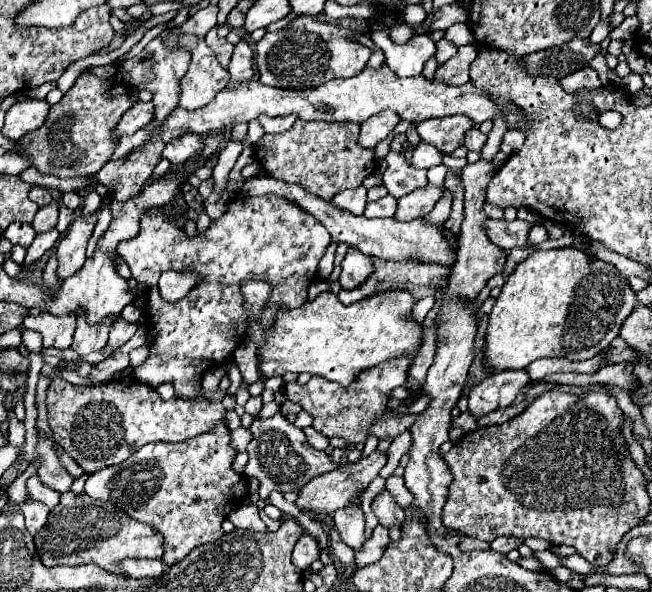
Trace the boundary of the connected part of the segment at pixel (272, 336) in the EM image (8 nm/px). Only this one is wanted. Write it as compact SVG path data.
M383 290L379 294L373 294L373 298L363 298L349 306L343 306L333 292L321 292L313 302L301 308L279 310L271 332L265 334L265 346L257 350L257 354L261 356L261 372L263 376L283 376L285 372L309 372L339 382L341 386L351 386L351 382L355 382L355 378L363 370L371 370L371 366L377 366L379 362L401 356L413 360L415 354L419 354L419 346L423 344L423 322L411 318L413 306L415 298L407 294L407 290Z

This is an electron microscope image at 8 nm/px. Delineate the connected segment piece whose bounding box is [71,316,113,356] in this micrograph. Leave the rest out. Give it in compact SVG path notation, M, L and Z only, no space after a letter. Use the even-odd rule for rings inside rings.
M83 316L77 318L77 330L73 336L73 348L81 354L87 356L89 352L99 352L105 344L107 344L107 334L109 334L109 326L113 322L103 322L99 326L89 326L85 322Z

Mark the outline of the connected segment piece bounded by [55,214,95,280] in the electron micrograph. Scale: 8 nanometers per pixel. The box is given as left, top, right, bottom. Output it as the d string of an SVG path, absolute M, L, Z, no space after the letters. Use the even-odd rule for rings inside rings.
M93 214L89 218L75 218L75 222L69 226L69 232L59 240L55 248L55 256L59 262L57 266L59 280L69 278L71 274L75 274L75 270L79 270L79 266L83 266L85 248L93 232L93 224L95 224Z

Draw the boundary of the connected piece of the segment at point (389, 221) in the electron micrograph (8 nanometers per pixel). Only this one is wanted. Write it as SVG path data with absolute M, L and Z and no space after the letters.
M257 176L245 181L242 192L245 196L263 196L263 194L279 194L301 206L305 212L313 214L331 234L333 242L345 242L357 250L361 250L367 256L377 256L381 260L423 260L423 262L437 262L445 266L455 264L455 252L457 246L449 244L449 240L443 236L443 230L427 224L423 218L415 218L411 222L399 222L395 218L365 218L365 216L355 216L347 214L345 210L335 208L331 202L325 202L307 190L303 190L299 184L283 184L277 178L271 176Z

